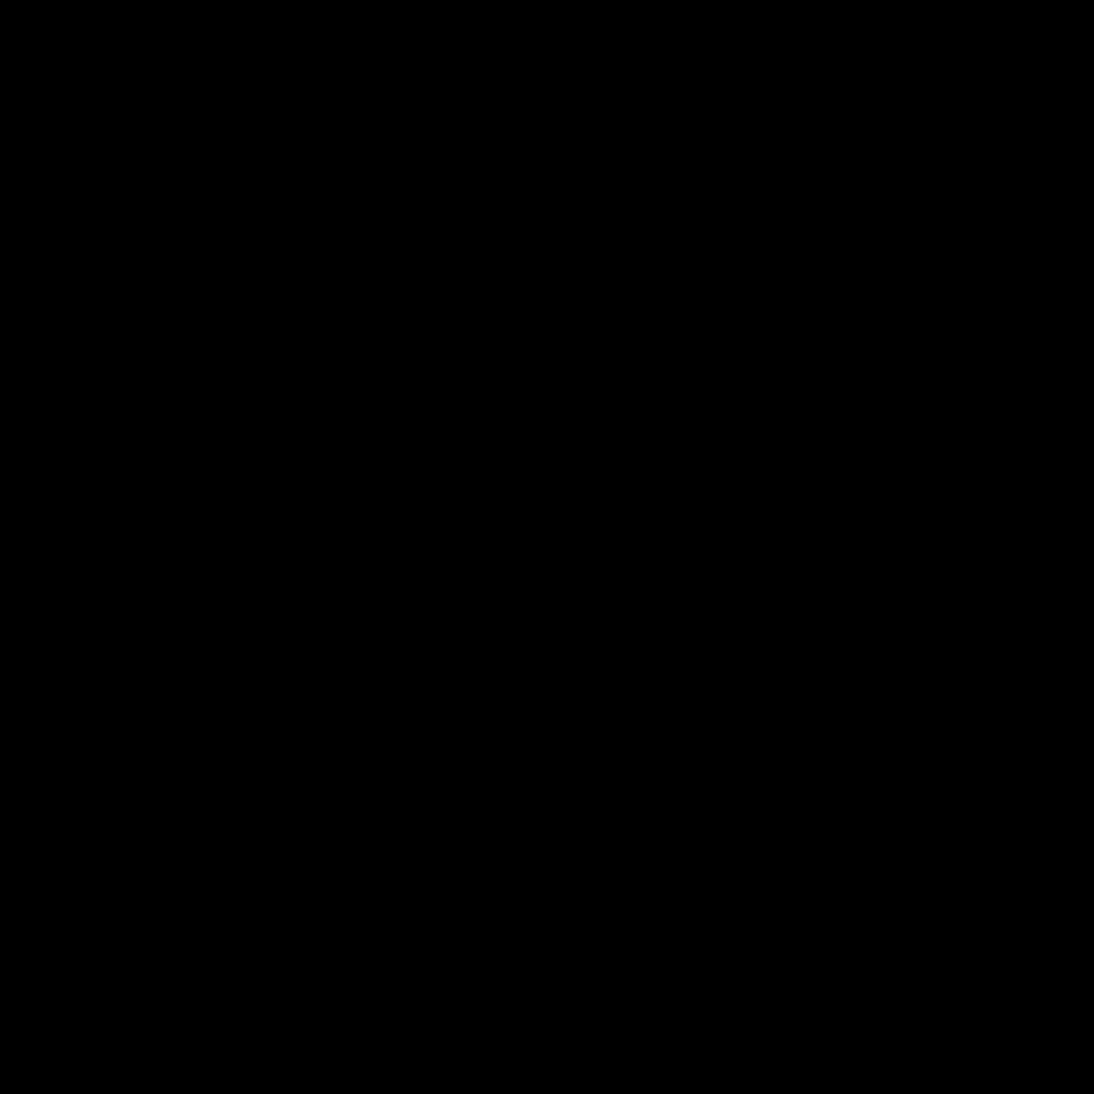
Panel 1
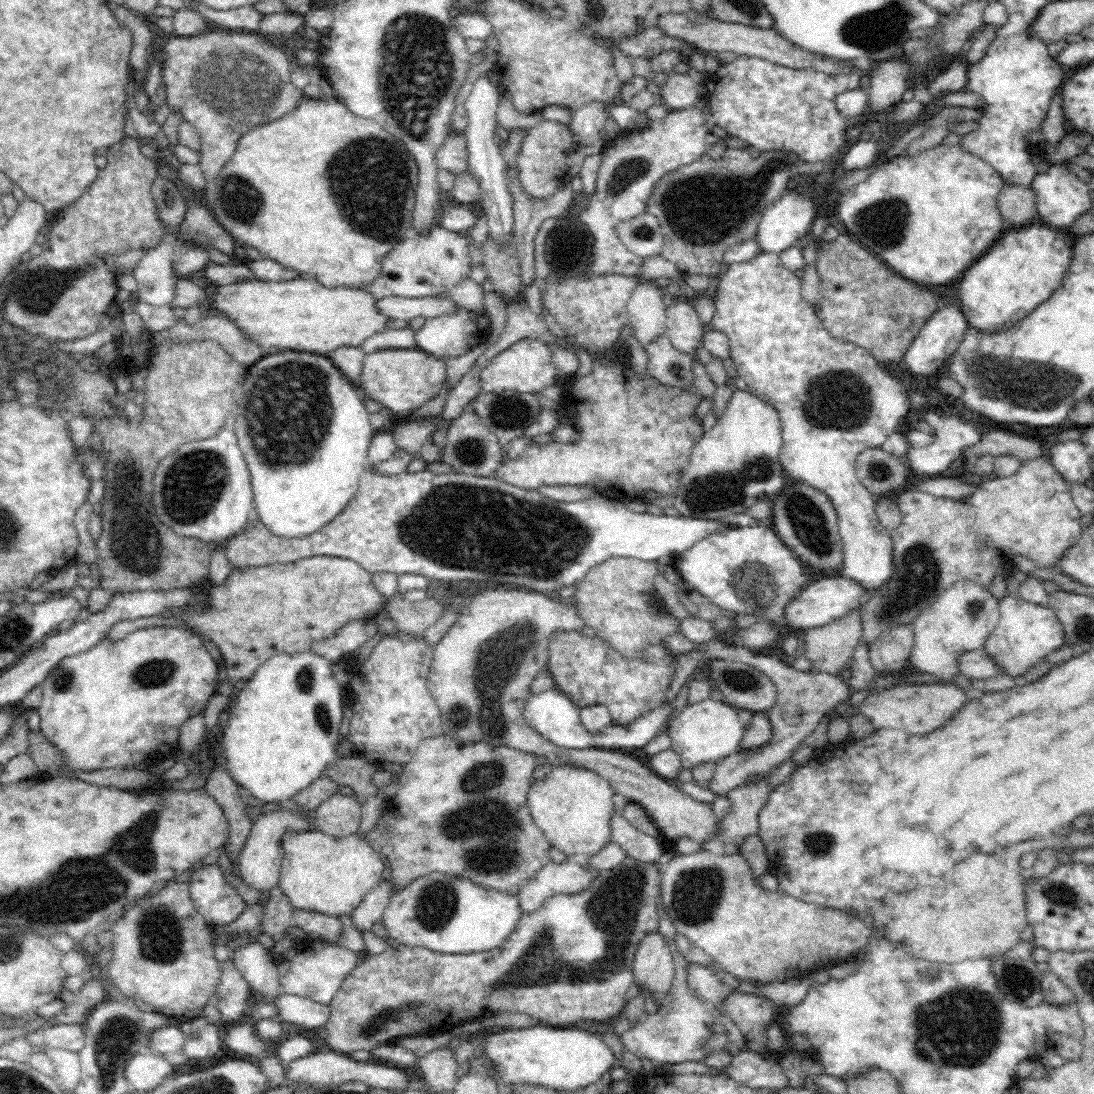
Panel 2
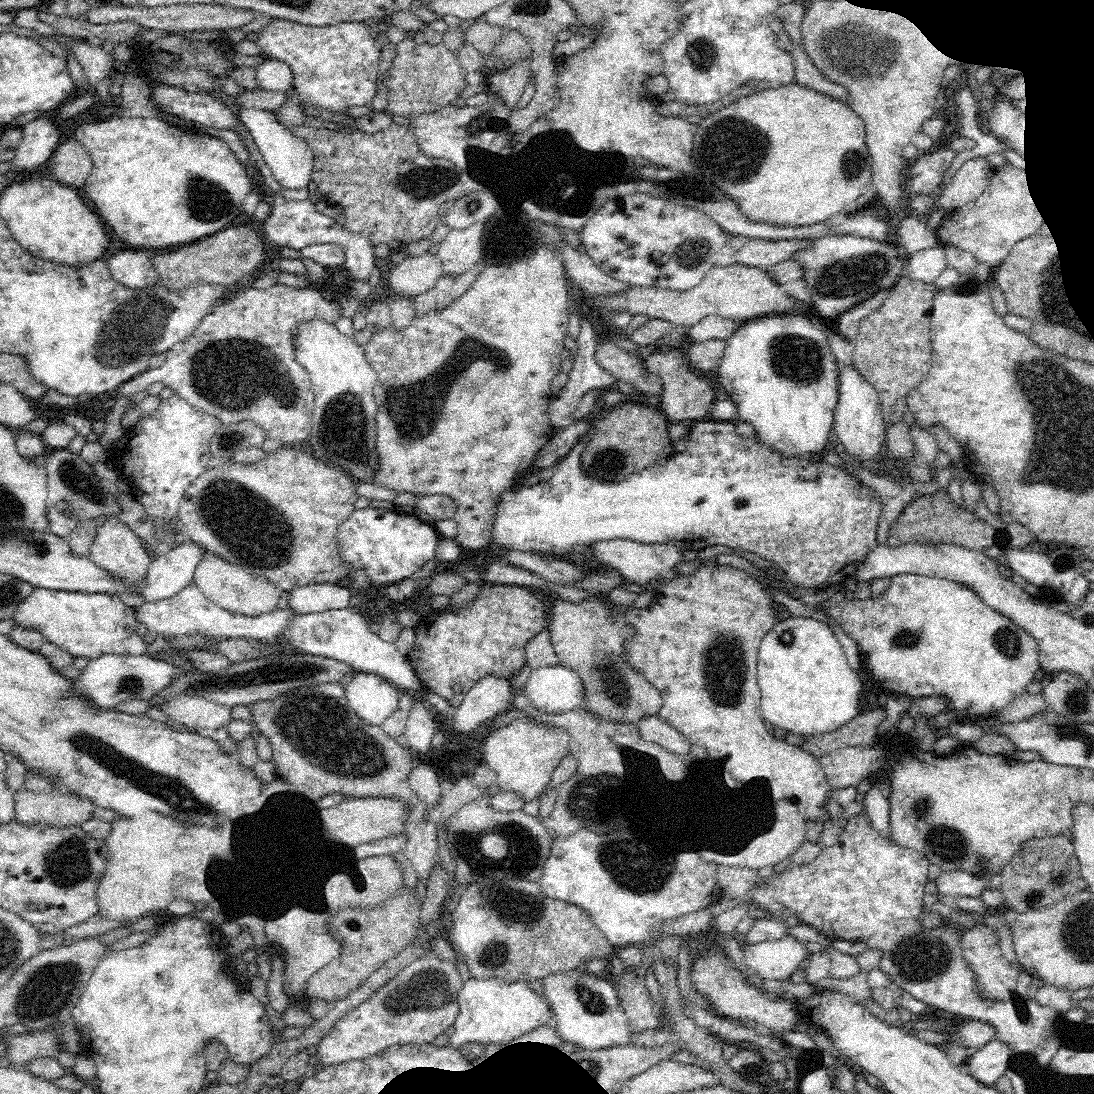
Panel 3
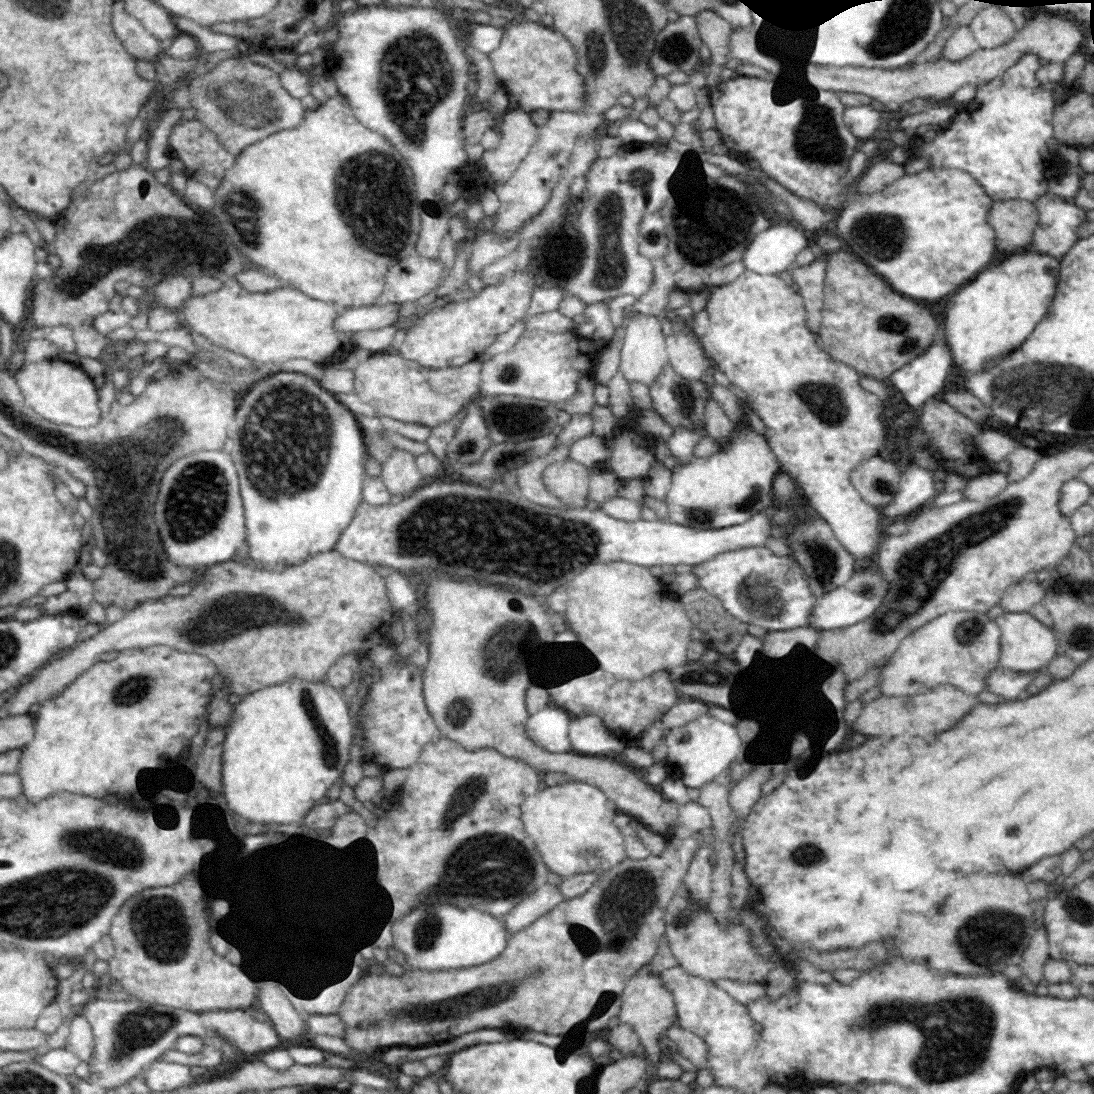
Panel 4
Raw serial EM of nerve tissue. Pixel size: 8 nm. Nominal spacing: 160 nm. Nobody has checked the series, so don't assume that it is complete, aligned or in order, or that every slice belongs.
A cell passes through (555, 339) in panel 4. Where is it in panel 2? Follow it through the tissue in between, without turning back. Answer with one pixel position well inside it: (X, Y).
(527, 367)

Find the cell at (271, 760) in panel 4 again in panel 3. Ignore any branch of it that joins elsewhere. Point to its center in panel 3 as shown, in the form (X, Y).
(806, 686)

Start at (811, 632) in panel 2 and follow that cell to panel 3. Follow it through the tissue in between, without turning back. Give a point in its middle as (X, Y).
(228, 587)

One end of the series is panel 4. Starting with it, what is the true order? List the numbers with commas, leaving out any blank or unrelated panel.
4, 2, 3

